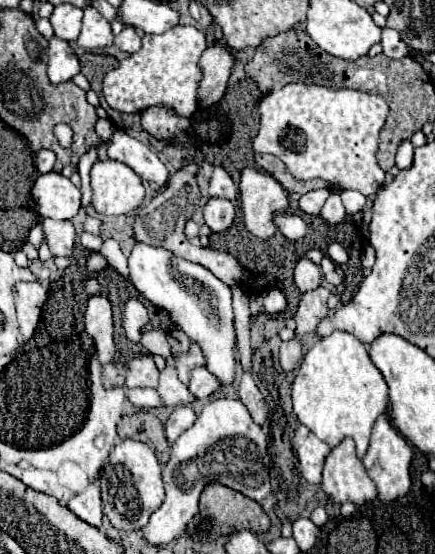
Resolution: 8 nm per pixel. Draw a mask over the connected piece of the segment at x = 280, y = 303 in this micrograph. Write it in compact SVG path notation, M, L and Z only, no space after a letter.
M271 287L265 293L265 301L263 301L265 313L281 313L285 307L287 307L287 295L281 289Z

